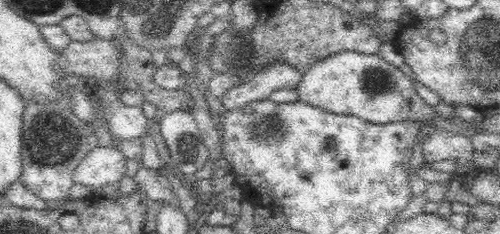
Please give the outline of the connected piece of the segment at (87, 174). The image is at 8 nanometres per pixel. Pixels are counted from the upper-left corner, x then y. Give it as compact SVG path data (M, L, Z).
M112 145L98 146L77 164L73 172L73 179L75 184L84 184L93 190L106 184L116 185L124 175L126 175L126 158Z

